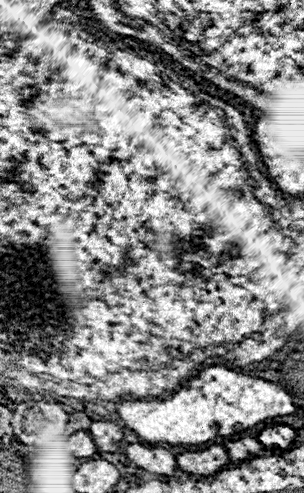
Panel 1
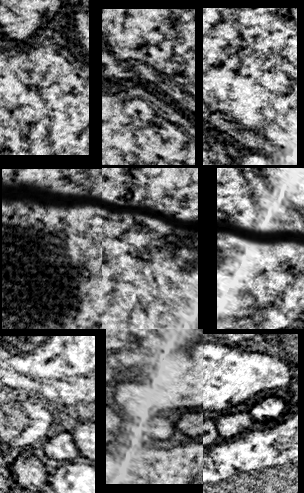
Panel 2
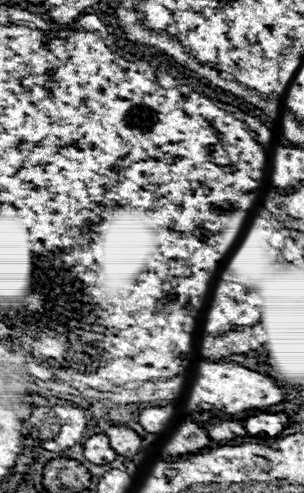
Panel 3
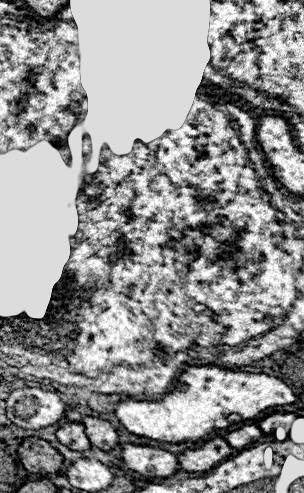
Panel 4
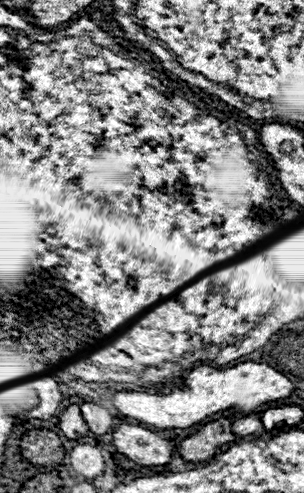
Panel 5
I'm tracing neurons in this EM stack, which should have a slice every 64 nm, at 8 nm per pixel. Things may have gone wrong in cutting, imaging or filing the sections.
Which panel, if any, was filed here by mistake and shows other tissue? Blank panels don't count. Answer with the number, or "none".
none

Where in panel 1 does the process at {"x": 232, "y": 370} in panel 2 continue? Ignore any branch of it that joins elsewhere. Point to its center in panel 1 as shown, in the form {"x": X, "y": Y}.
{"x": 217, "y": 401}

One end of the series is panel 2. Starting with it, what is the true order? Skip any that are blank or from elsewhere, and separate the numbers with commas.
2, 1, 4, 3, 5

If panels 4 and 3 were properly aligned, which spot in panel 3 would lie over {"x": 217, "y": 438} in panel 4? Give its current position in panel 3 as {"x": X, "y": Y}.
{"x": 190, "y": 425}

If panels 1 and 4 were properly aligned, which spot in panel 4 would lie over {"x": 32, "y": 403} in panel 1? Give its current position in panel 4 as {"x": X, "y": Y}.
{"x": 28, "y": 389}

